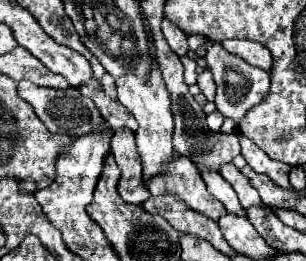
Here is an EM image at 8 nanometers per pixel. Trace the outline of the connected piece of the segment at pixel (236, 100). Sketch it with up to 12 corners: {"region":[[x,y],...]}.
{"region":[[205,44],[217,110],[235,122],[267,98],[261,68]]}

